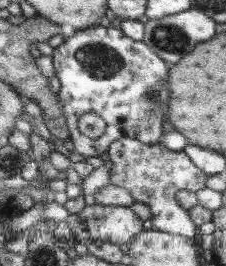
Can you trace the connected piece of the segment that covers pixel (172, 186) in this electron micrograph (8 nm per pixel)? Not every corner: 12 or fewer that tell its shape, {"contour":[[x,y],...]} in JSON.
{"contour":[[128,136],[106,152],[108,184],[148,206],[152,229],[198,236],[174,196],[207,176],[184,152]]}

